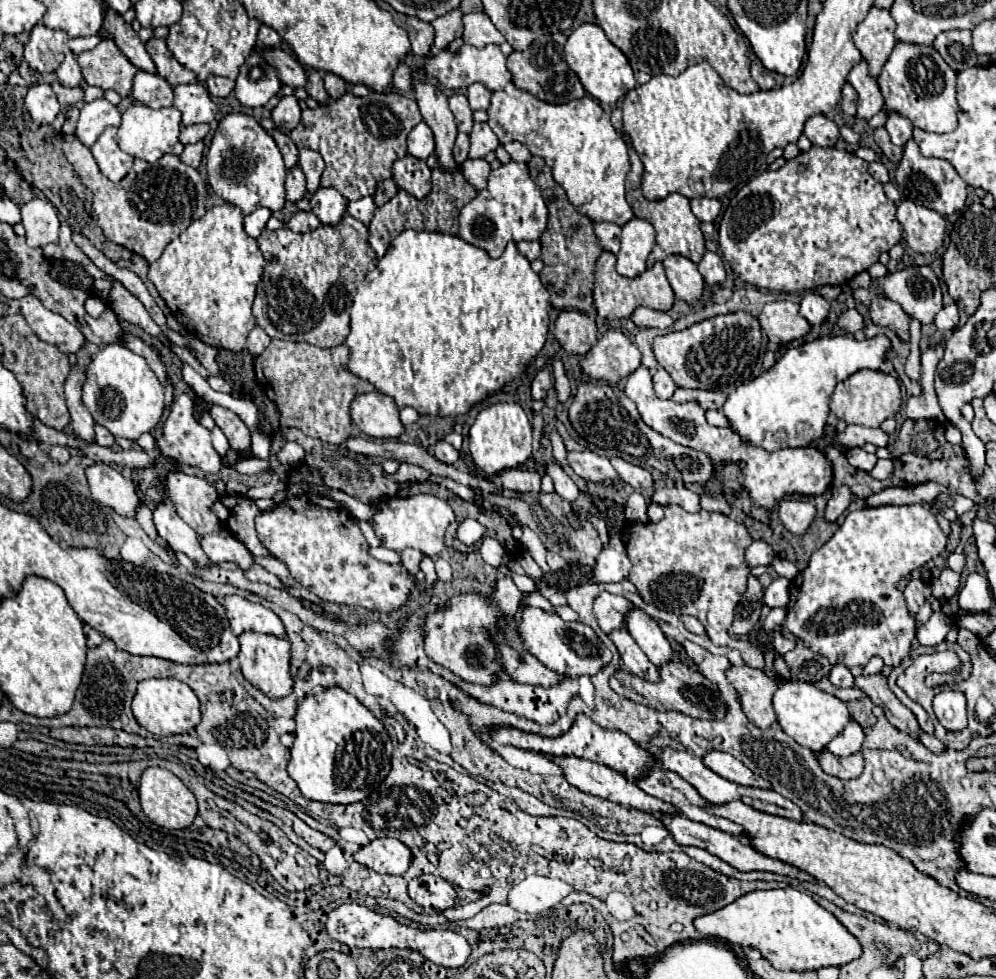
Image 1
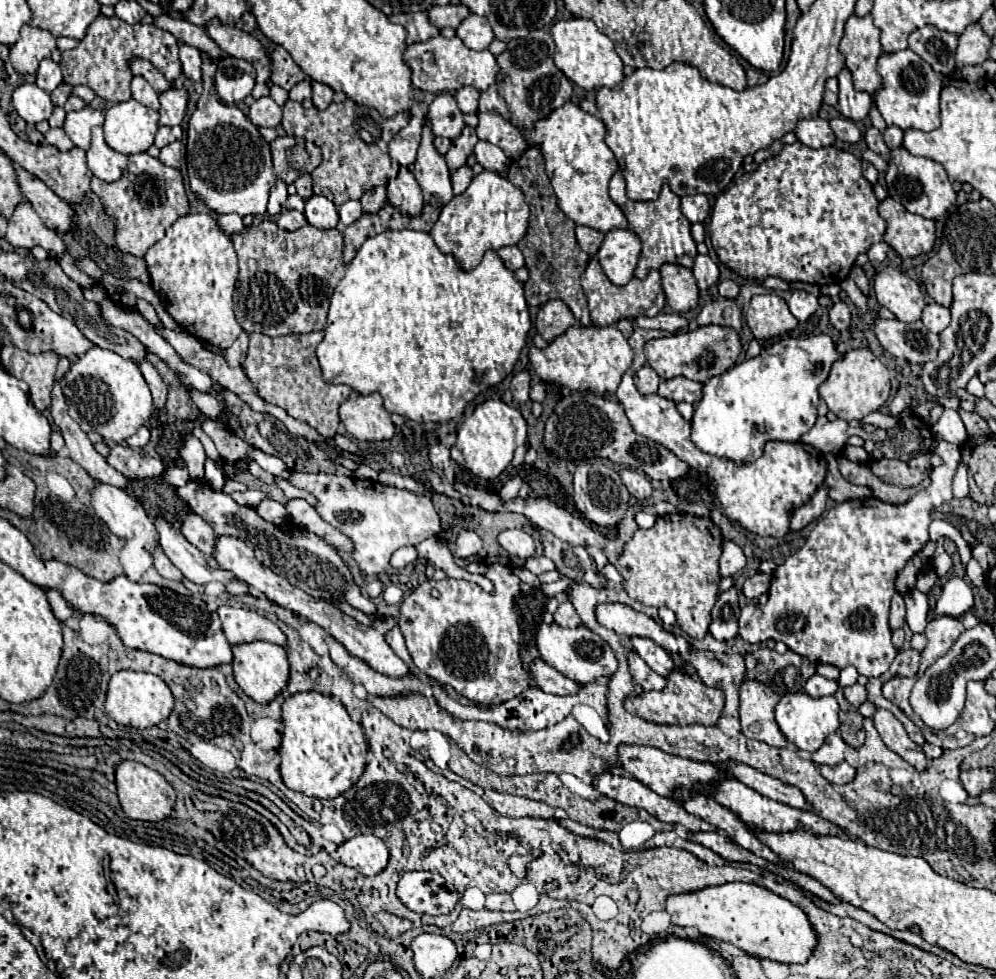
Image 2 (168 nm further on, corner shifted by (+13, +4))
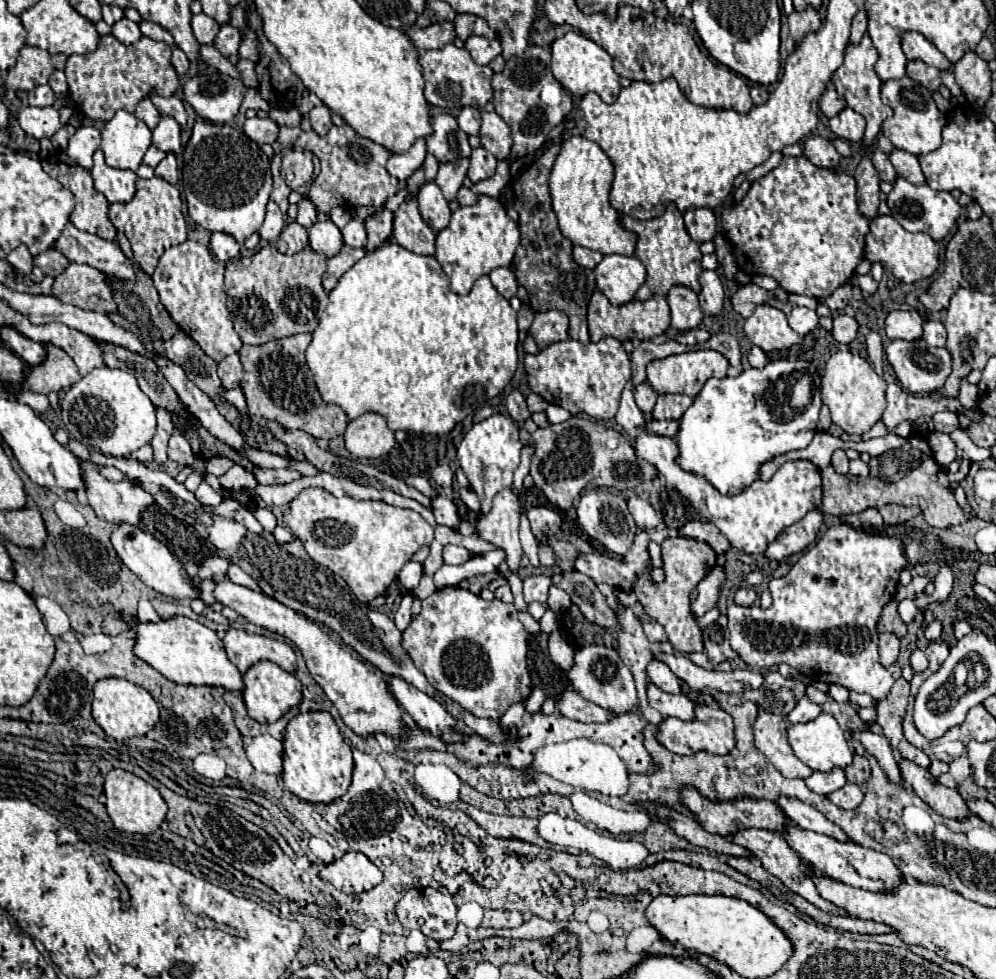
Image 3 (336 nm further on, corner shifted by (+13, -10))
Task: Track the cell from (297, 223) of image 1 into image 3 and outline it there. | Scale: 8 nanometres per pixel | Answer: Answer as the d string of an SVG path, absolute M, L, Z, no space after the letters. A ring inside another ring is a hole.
M289 222L281 236L275 240L275 246L283 252L283 254L297 254L301 252L305 246L309 246L309 240L307 240L307 232L303 226L299 226L297 222Z

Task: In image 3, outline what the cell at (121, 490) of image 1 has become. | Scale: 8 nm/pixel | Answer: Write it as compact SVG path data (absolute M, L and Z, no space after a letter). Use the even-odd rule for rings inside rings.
M121 522L111 532L111 544L113 544L115 552L119 554L119 558L123 560L123 564L133 574L137 574L149 588L153 588L155 592L159 592L163 596L169 596L169 598L175 598L179 602L187 602L189 598L199 596L199 592L193 590L193 586L189 582L189 574L187 574L185 566L169 552L169 548L163 542L159 542L155 536L147 534L143 528Z

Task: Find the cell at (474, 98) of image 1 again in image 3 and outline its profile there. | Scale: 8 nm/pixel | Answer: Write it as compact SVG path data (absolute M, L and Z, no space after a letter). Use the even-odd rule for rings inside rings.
M463 108L457 116L459 128L467 134L479 134L481 128L481 110L479 108Z

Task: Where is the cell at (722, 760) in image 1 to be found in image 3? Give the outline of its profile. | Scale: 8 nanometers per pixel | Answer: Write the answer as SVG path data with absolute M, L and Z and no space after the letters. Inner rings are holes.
M777 798L775 802L783 814L787 814L787 818L791 818L793 824L797 824L799 828L803 830L813 830L813 832L819 832L819 834L827 834L831 838L837 838L837 840L847 840L845 832L835 826L833 822L829 822L819 810L815 810L813 806L801 802L801 800L795 800L795 798Z

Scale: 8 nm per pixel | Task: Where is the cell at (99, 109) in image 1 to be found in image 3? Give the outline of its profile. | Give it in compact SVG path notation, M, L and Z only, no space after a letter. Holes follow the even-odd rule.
M81 126L69 138L67 156L79 166L89 170L93 166L93 152L99 148L99 142L101 142L101 132L95 126Z

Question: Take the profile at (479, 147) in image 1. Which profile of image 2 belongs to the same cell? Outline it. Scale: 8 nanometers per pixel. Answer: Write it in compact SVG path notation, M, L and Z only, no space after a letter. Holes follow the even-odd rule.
M465 126L461 136L451 144L449 152L445 154L445 160L447 160L447 166L449 166L449 172L455 172L457 168L465 166L467 162L467 156L473 152L473 146L477 144L477 136L475 136L475 128L471 126Z

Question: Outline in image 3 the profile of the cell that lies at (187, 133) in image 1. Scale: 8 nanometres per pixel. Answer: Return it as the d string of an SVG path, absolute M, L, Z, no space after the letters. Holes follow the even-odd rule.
M151 146L149 150L147 150L147 154L145 154L145 158L143 158L143 164L149 164L149 166L157 166L163 158L165 158L167 154L165 152L161 152L159 148L155 148L155 146Z

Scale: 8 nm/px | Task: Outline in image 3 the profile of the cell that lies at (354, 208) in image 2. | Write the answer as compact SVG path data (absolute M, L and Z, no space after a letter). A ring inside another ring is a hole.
M351 218L341 232L343 232L345 244L351 246L351 248L363 248L363 246L367 244L365 226L363 226L363 222L359 222L359 220L355 220L355 218Z

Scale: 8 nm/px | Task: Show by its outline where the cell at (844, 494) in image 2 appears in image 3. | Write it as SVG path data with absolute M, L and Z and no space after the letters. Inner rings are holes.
M933 458L925 460L919 468L909 472L899 482L883 482L875 476L867 476L867 478L855 478L853 474L843 476L837 474L833 466L823 468L821 476L823 476L823 504L819 510L825 514L835 514L835 516L859 514L867 508L881 508L883 504L895 502L901 506L921 506L923 516L935 528L949 528L953 524L961 524L967 520L953 496L953 488L947 480L947 472Z

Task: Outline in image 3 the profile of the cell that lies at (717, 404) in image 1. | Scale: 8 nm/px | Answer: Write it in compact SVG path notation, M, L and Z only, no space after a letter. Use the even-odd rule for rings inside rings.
M661 394L657 398L657 404L653 408L653 418L655 420L679 420L683 416L683 410L691 406L693 398L685 394Z

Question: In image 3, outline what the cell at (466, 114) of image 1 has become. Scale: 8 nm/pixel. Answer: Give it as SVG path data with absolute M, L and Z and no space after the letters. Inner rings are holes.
M439 114L431 118L433 132L427 136L427 152L437 156L439 162L453 162L471 154L467 134L459 130L457 120L451 114Z

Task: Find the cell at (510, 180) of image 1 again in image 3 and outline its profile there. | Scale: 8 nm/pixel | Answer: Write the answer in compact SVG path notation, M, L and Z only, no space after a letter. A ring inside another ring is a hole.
M479 196L477 204L461 206L451 214L451 222L437 234L435 258L451 280L455 294L467 294L473 282L499 266L509 266L519 246L519 226L513 222L503 204L491 196Z

